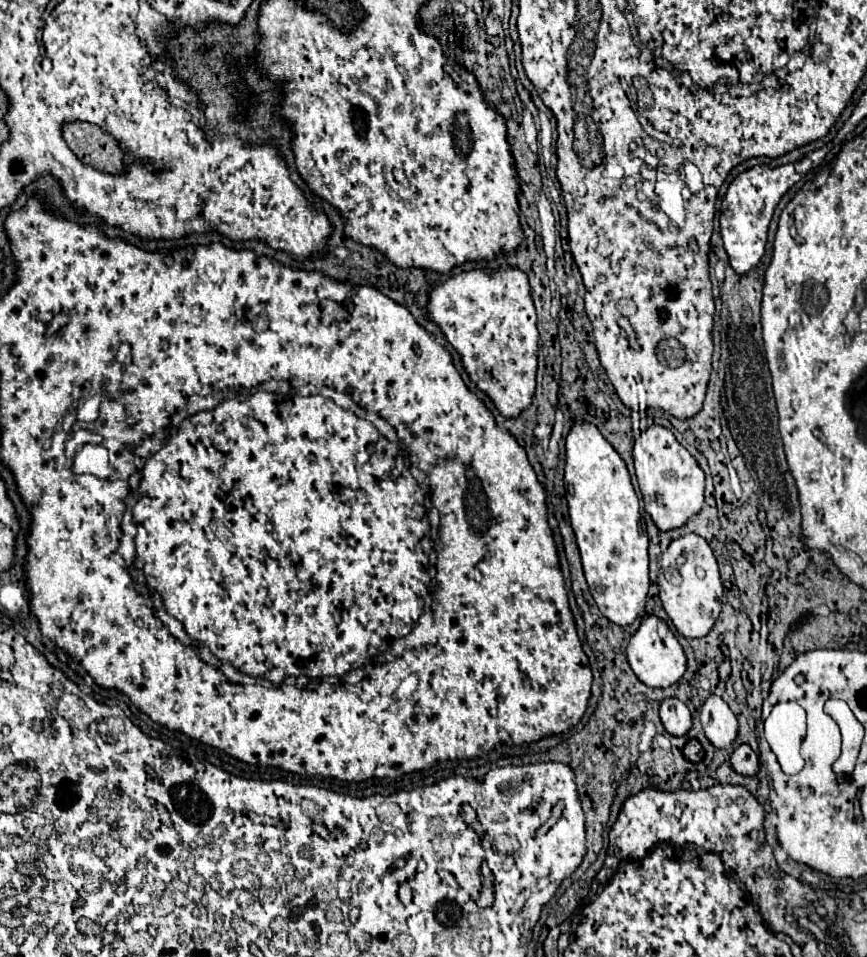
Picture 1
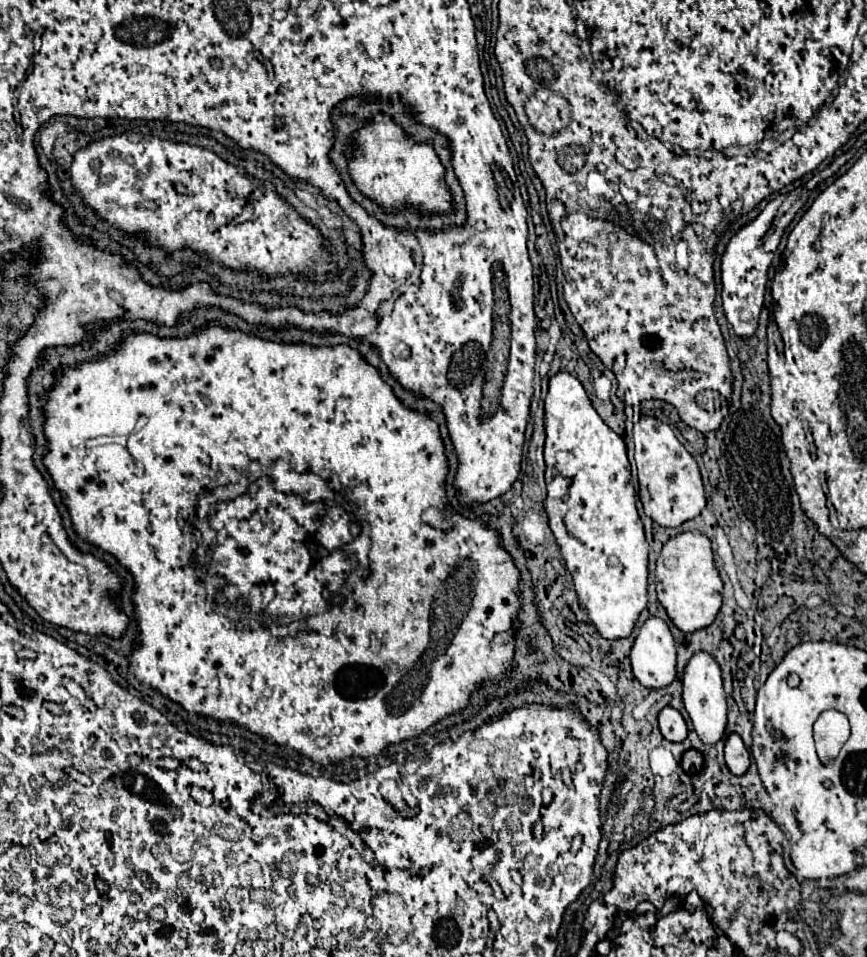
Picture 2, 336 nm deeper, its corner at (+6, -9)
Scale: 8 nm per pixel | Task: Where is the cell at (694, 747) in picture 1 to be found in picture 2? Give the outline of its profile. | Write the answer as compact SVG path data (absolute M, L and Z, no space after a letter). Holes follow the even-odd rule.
M690 748L690 750L686 750L684 752L684 756L682 756L682 768L684 768L684 772L686 774L698 774L700 770L702 770L702 764L704 764L704 758L702 758L702 754L698 752L698 750L694 750L694 748Z

